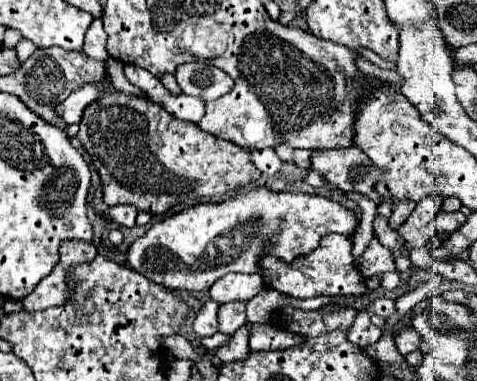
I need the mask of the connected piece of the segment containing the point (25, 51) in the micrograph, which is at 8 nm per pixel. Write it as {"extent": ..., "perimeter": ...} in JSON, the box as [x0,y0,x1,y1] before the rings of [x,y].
{"extent":[16,39,38,65],"perimeter":[[[22,39],[20,43],[18,43],[18,47],[16,47],[16,53],[18,53],[18,63],[22,65],[34,51],[36,51],[38,47],[32,43],[32,41],[28,41],[28,39]]]}

